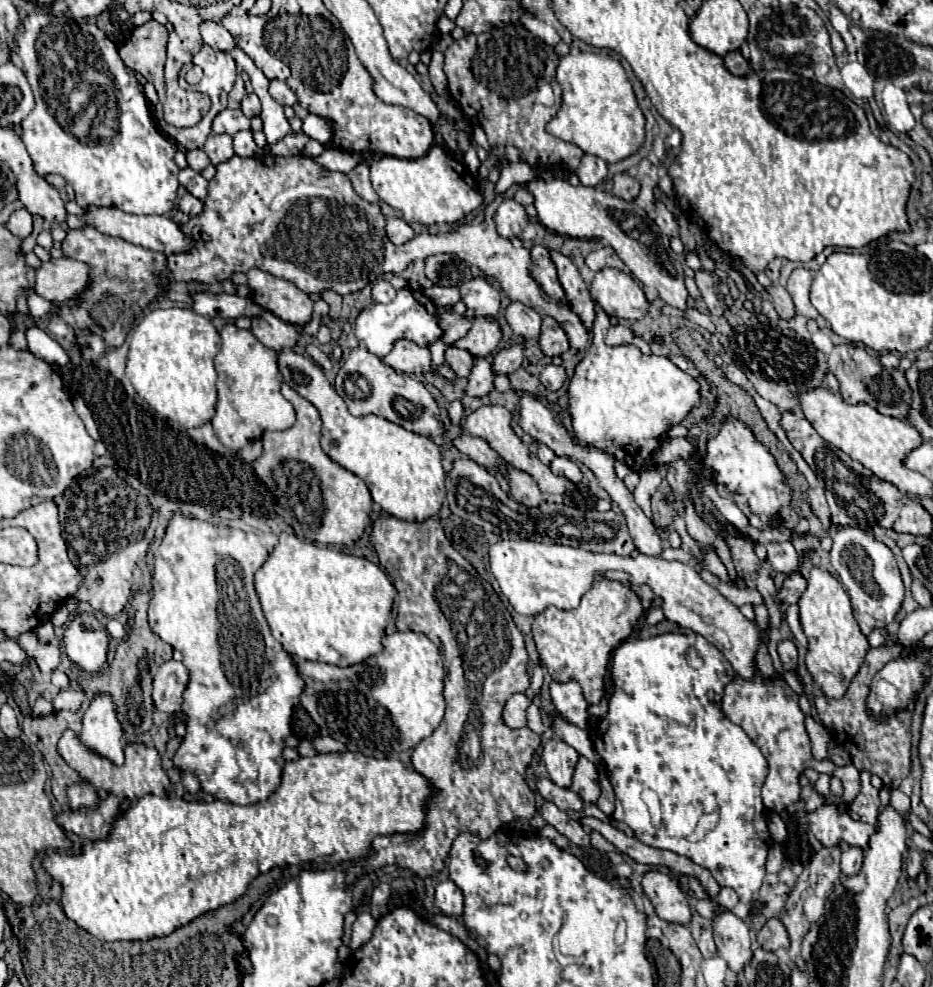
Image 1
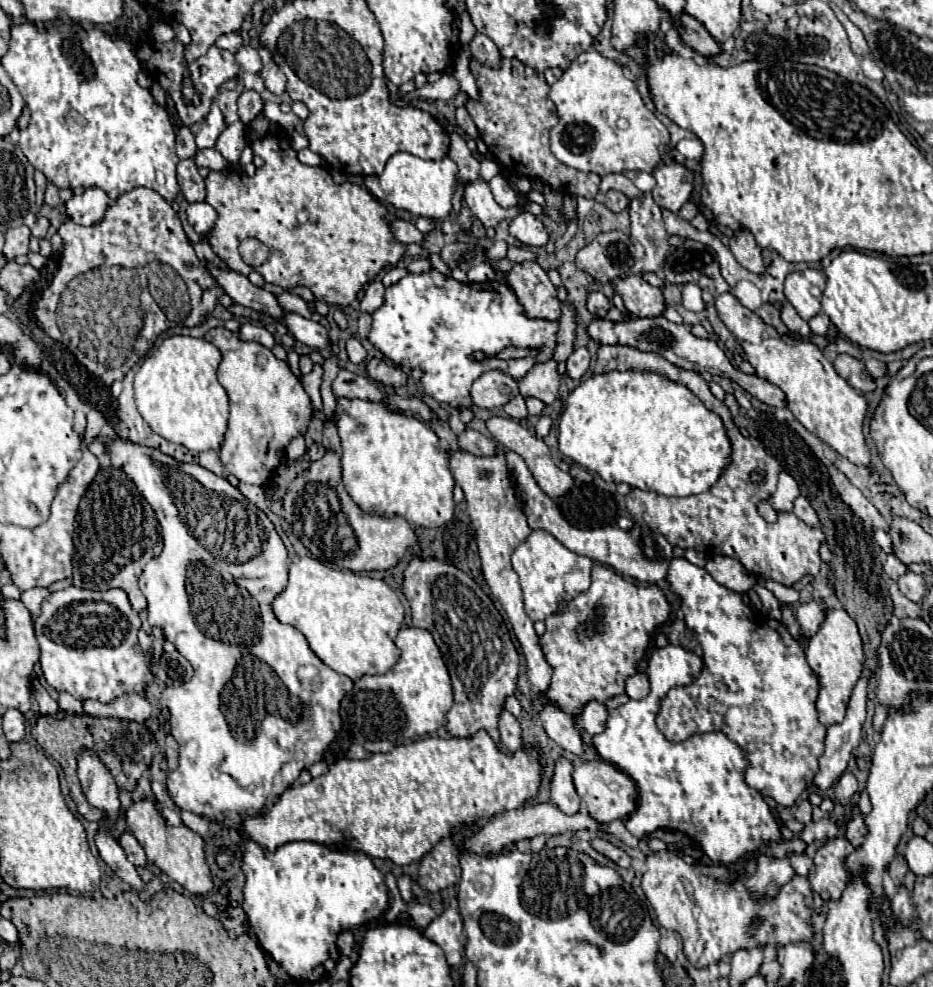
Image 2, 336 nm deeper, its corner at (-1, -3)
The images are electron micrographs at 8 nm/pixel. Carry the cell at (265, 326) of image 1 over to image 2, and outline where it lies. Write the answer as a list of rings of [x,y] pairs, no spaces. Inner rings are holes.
[[[245,323],[241,329],[239,329],[239,337],[243,341],[257,341],[269,349],[273,349],[275,345],[275,339],[273,335],[265,329],[265,327],[259,327],[259,325],[251,325],[251,323]]]

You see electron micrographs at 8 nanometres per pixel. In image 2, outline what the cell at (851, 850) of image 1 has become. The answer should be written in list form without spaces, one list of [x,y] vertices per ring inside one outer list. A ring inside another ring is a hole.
[[[857,815],[849,825],[847,825],[847,831],[845,831],[847,839],[853,843],[853,845],[861,845],[865,841],[865,835],[867,835],[867,825],[865,825],[865,819],[863,815]]]

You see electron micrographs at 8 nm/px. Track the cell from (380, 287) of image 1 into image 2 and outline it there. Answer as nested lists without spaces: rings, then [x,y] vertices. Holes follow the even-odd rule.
[[[373,281],[367,289],[365,289],[365,295],[361,299],[361,311],[365,313],[373,313],[375,309],[379,309],[383,305],[383,293],[385,293],[385,287],[381,281]]]

